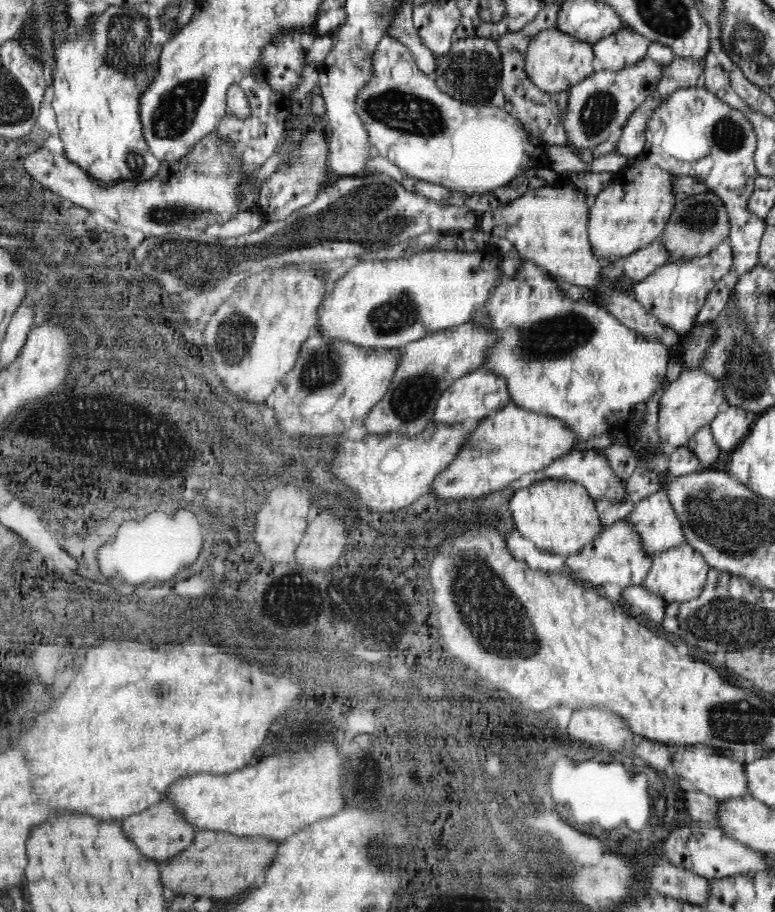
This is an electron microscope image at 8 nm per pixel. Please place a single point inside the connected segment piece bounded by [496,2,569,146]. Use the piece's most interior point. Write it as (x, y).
(538, 111)

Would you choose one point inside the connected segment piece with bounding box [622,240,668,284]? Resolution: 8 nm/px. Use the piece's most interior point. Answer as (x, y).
(644, 261)

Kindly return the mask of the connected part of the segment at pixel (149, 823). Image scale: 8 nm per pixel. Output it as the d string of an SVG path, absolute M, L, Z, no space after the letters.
M164 802L154 804L150 809L144 810L139 814L125 817L120 827L122 827L124 837L132 842L143 857L152 859L158 864L170 860L180 854L184 848L192 844L191 840L198 833L194 827L186 825L180 816L176 815L175 810Z

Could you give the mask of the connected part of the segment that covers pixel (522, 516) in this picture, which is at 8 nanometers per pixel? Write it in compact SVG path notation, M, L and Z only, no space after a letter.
M562 479L546 482L536 482L513 492L509 500L509 512L514 528L528 541L532 541L536 548L558 556L570 556L590 544L594 537L601 532L601 520L596 511L596 502L589 496L589 492L577 482L562 482Z

